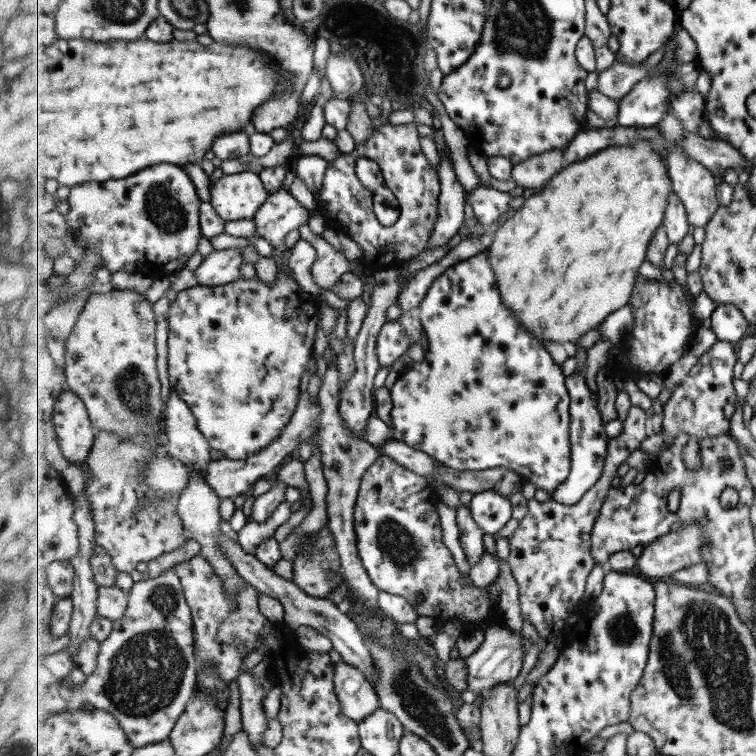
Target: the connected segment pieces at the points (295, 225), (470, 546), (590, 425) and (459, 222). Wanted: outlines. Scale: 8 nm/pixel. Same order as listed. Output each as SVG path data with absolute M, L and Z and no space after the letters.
M289 191L269 193L265 204L253 218L256 234L282 252L289 248L284 241L287 234L307 224L310 213Z
M461 504L457 508L457 526L461 532L461 543L467 553L469 563L475 567L485 554L483 535L486 533L479 527L479 524L476 524L470 504L468 506Z
M584 369L582 371L574 370L566 376L565 386L571 396L569 404L569 413L571 413L572 423L570 428L572 444L572 469L568 479L552 493L551 498L558 500L563 504L577 504L585 497L589 490L598 484L602 477L606 458L608 455L608 446L611 438L607 436L605 425L599 410L597 410L597 395L591 392L585 381Z
M451 157L440 158L438 172L442 186L439 203L440 216L434 230L434 236L431 237L426 250L447 244L459 232L459 228L464 226L466 219L465 193L467 190L455 174Z

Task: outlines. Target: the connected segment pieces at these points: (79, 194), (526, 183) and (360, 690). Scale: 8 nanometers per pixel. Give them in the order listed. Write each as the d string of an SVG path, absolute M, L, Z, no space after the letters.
M154 165L119 180L85 182L71 188L67 202L68 225L80 230L86 246L90 246L102 258L102 264L111 273L123 271L131 262L152 266L148 269L151 276L181 270L187 266L187 259L198 250L199 239L203 236L200 223L203 200L194 180L181 165Z
M566 147L562 149L549 149L547 153L537 155L529 158L527 161L517 164L513 168L512 177L517 181L518 186L523 188L537 188L538 186L544 187L551 182L551 179L564 170L563 153Z
M343 659L336 664L334 683L343 712L357 722L364 721L380 708L380 696L366 673Z

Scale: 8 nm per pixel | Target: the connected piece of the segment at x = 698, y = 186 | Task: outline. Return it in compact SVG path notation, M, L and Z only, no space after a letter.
M671 108L667 111L667 114L658 126L662 128L660 131L670 150L667 160L669 175L672 180L672 188L684 202L690 224L694 227L705 228L721 205L718 199L717 178L715 178L715 174L711 172L711 170L703 166L702 163L697 162L697 160L691 159L691 157L685 153L682 144L684 143L686 134L689 132L683 129L681 122L677 120L677 116L673 114Z

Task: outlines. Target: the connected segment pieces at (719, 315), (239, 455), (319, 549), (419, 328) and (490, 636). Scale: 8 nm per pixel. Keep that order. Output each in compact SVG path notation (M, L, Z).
M723 304L718 306L706 323L718 336L718 340L739 344L745 334L749 332L751 323L735 304Z
M279 269L277 280L274 283L263 282L259 277L251 280L241 277L227 285L203 287L197 284L179 291L176 300L170 304L166 317L169 324L167 340L169 383L191 407L196 416L199 430L207 437L212 448L223 452L225 459L246 460L278 440L287 425L290 424L291 417L298 409L307 375L313 367L313 348L317 342L317 326L321 320L320 308L313 298L313 294L305 292L299 286L299 282L293 278L289 269L288 271Z
M329 524L312 535L313 539L303 553L295 555L293 582L308 595L327 599L340 583L345 583L345 577L341 575L343 563Z
M403 312L395 320L387 321L378 336L376 351L382 366L389 368L423 338L424 324L420 317Z
M495 625L487 629L485 640L476 652L464 658L467 668L467 688L475 694L487 693L497 684L513 681L521 674L523 658L526 654L526 639L523 634L513 632L509 626Z

